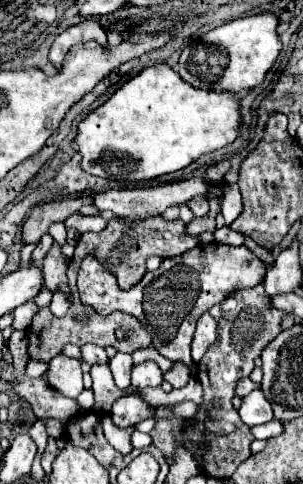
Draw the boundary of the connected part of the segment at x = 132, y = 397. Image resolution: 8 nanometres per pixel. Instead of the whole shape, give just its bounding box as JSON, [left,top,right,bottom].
[110,392,154,428]

